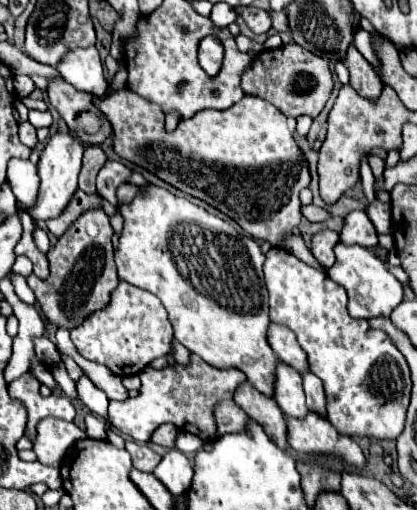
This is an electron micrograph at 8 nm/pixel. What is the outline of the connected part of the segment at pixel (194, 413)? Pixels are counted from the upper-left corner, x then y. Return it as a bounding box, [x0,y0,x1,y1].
[108,354,246,442]

